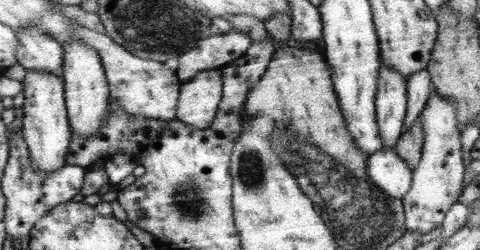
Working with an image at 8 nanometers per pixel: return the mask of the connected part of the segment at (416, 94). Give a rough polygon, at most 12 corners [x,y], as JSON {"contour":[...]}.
{"contour":[[427,69],[405,79],[405,129],[421,117],[431,94]]}

